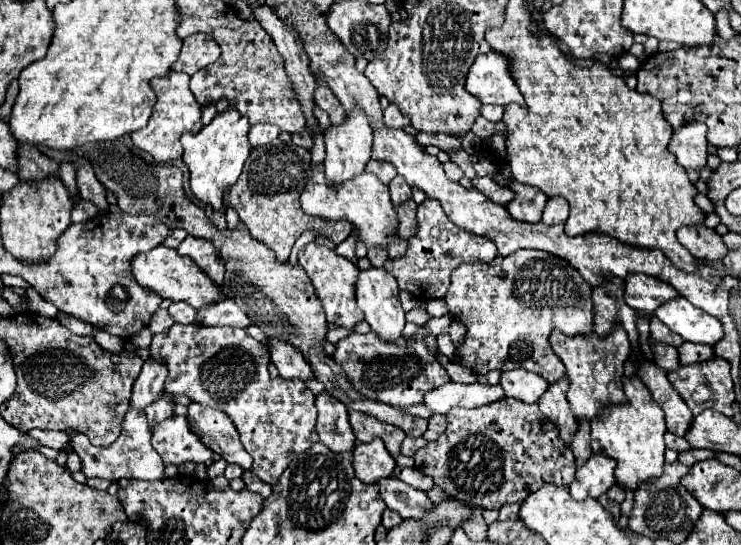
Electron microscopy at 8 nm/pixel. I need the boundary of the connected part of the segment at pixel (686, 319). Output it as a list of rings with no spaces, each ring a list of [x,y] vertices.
[[[682,296],[658,306],[654,310],[654,316],[688,342],[712,346],[724,336],[722,324],[716,318],[708,316]]]

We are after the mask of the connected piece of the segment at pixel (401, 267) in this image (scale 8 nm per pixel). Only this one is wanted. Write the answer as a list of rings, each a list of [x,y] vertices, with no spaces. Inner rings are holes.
[[[426,198],[426,202],[418,204],[416,224],[418,224],[416,232],[420,232],[420,234],[418,236],[414,234],[408,240],[408,250],[404,252],[404,256],[388,258],[384,268],[394,274],[394,278],[400,284],[400,290],[410,292],[414,298],[416,298],[416,294],[422,296],[422,298],[416,298],[418,302],[444,298],[444,294],[450,286],[450,274],[458,264],[470,262],[470,260],[494,260],[498,254],[494,248],[494,242],[490,242],[474,232],[466,232],[464,228],[458,228],[446,216],[446,212],[442,210],[438,200]]]

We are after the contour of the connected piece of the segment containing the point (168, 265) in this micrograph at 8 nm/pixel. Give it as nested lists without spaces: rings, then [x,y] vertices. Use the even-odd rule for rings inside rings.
[[[158,246],[146,254],[138,254],[132,260],[132,272],[134,278],[138,280],[138,284],[160,292],[162,298],[174,300],[174,302],[188,302],[190,306],[194,306],[196,310],[204,308],[206,304],[214,304],[218,300],[224,300],[224,292],[218,284],[214,284],[200,268],[196,262],[192,262],[188,256],[180,256],[176,250],[166,248],[166,246]]]

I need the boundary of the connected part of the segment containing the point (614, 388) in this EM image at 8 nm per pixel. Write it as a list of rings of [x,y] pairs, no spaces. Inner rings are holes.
[[[614,324],[612,330],[614,332],[606,334],[604,338],[600,338],[596,332],[590,332],[586,336],[568,336],[556,328],[550,334],[550,346],[566,366],[566,376],[570,380],[568,402],[578,418],[592,420],[606,404],[624,404],[626,400],[622,390],[622,374],[624,362],[630,356],[632,348],[626,330],[620,324]]]

